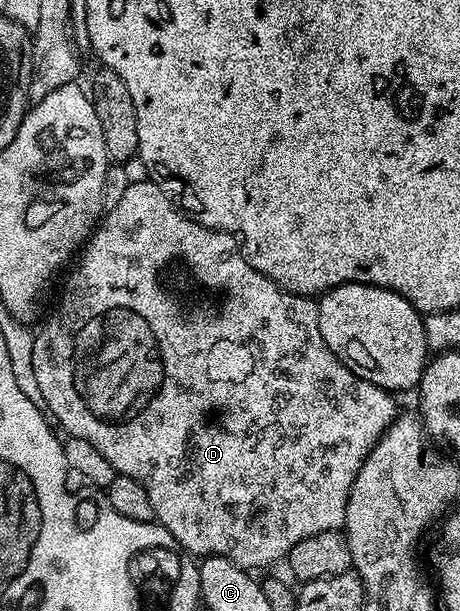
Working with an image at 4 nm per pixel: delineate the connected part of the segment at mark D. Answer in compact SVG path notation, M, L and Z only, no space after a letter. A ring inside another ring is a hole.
M150 179L144 181L136 181L133 185L128 185L120 193L120 198L116 202L111 202L110 208L103 214L102 220L99 222L98 228L88 238L83 246L82 252L79 254L78 260L75 262L76 270L68 277L68 282L62 286L62 292L66 295L66 303L70 301L70 307L66 305L66 313L72 317L70 321L74 323L76 329L88 329L88 331L74 331L82 333L82 339L72 337L72 353L80 353L86 357L94 357L94 359L74 359L76 363L76 389L78 393L82 393L84 397L84 407L90 405L92 409L92 419L78 419L78 437L86 439L92 443L94 447L98 447L98 451L102 451L102 455L106 455L106 459L110 459L112 466L116 468L117 473L122 475L130 475L130 479L138 479L138 483L142 483L142 487L146 487L146 495L150 495L150 503L154 503L154 511L156 512L155 520L159 524L166 527L166 531L170 531L173 542L177 546L184 548L185 554L191 555L196 559L205 557L225 557L230 559L242 569L249 571L257 571L263 565L272 565L275 561L283 562L288 556L288 552L295 547L302 539L310 539L310 535L318 535L325 533L331 529L339 530L344 524L344 516L346 515L346 503L348 502L348 492L354 483L354 479L358 475L358 471L362 467L362 463L370 455L370 451L378 443L378 439L382 439L382 435L392 425L398 416L398 408L396 409L396 401L389 390L378 387L374 383L370 383L361 377L355 377L347 367L340 362L339 358L334 355L334 351L330 351L330 347L326 343L326 339L322 339L322 327L318 327L318 304L312 297L302 297L299 293L289 293L280 285L269 279L266 275L262 275L258 271L254 271L254 267L250 267L250 263L244 258L241 246L238 244L237 238L230 233L223 233L221 229L208 229L205 225L200 225L193 221L187 213L181 211L176 202L172 198L159 189ZM76 301L90 301L86 305L90 307L76 307Z

